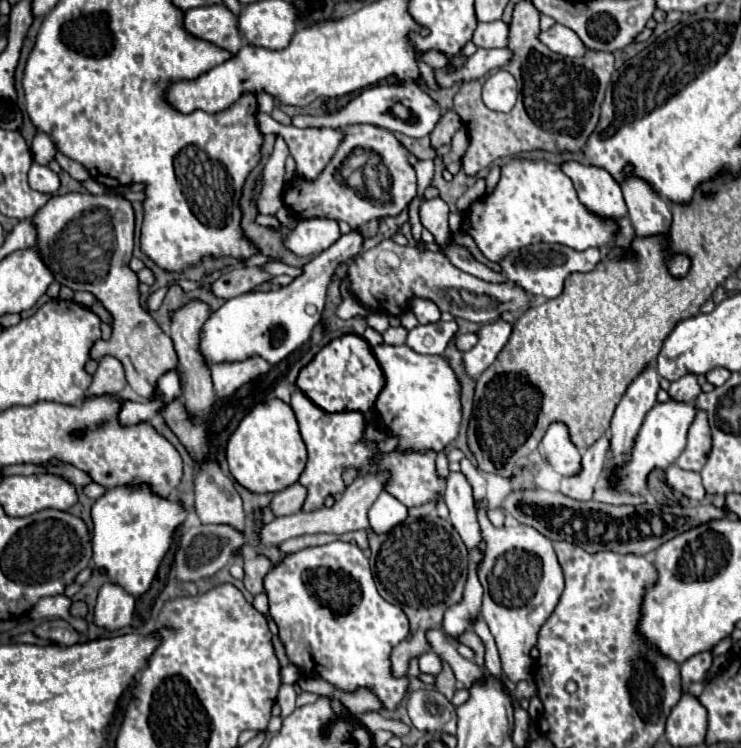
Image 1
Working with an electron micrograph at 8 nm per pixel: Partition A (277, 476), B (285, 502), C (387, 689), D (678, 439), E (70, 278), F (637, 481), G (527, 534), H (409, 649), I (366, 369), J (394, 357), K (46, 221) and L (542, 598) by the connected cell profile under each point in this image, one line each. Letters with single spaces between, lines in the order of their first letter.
A
B
C
D F
E K
G L
H
I
J

